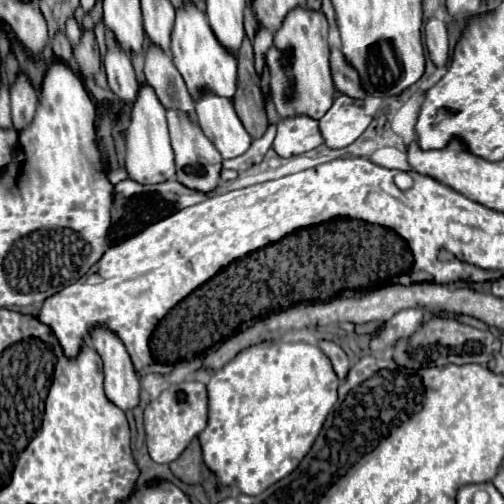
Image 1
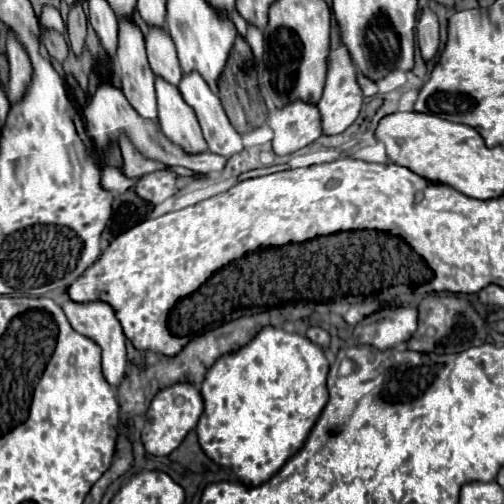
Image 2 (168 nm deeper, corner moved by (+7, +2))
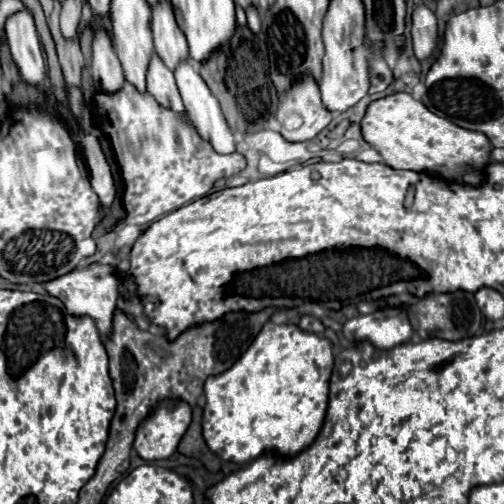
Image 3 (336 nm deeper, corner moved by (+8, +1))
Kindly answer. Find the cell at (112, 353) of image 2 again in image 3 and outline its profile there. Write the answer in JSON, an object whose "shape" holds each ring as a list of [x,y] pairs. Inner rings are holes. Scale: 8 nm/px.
{"shape":[[[90,265],[84,269],[76,269],[76,273],[68,273],[68,277],[60,277],[60,281],[50,281],[46,291],[60,299],[68,313],[72,317],[92,317],[98,333],[102,339],[108,339],[112,335],[112,319],[116,311],[116,301],[118,301],[118,279],[116,279],[116,267],[114,265]]]}

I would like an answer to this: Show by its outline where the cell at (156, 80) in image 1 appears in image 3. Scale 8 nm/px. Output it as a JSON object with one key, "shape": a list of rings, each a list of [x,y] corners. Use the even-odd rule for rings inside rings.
{"shape":[[[162,1],[152,7],[152,35],[156,55],[170,71],[174,71],[180,61],[188,59],[188,43],[176,25],[170,1]]]}

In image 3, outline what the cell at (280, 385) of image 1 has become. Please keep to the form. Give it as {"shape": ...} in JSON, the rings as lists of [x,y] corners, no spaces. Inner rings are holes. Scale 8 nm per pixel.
{"shape":[[[268,321],[258,333],[248,351],[224,373],[210,375],[204,385],[204,419],[202,435],[210,451],[224,461],[250,463],[266,453],[276,457],[294,457],[316,439],[328,405],[328,381],[332,375],[334,357],[326,337],[306,333],[296,325],[276,325]]]}

